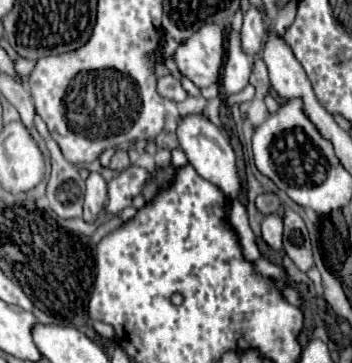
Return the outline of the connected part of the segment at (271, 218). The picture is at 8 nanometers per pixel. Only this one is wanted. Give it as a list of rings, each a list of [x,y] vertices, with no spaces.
[[[267,214],[261,224],[263,240],[273,248],[281,250],[283,246],[283,218],[279,214]]]

